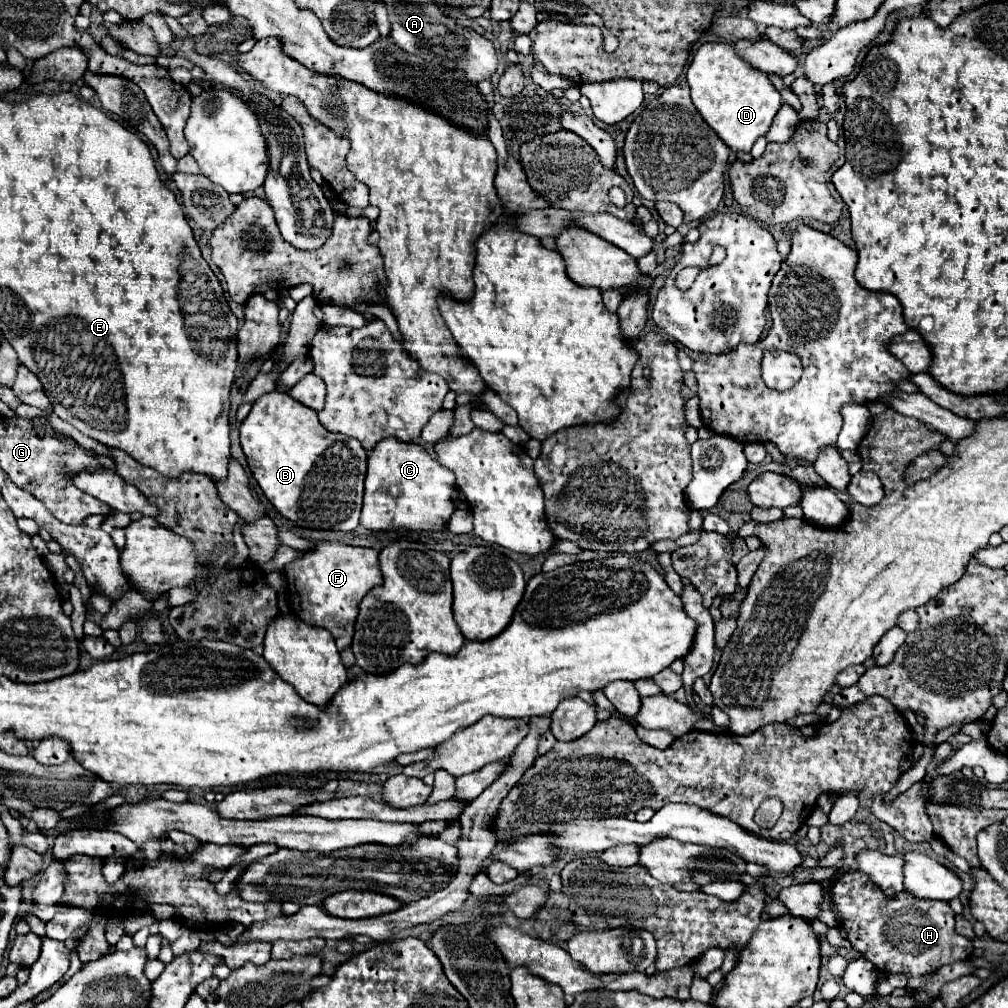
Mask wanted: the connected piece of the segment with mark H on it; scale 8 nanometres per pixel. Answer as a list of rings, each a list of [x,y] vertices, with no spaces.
[[[843,873],[839,879],[831,885],[831,897],[833,897],[833,909],[841,921],[839,931],[845,935],[845,939],[853,945],[855,951],[859,951],[865,959],[869,959],[879,971],[883,973],[905,973],[909,977],[935,973],[939,967],[955,961],[963,961],[973,953],[973,941],[959,935],[955,931],[955,919],[953,911],[947,901],[925,901],[917,899],[907,891],[897,893],[895,897],[887,897],[869,881],[863,877],[863,873]]]

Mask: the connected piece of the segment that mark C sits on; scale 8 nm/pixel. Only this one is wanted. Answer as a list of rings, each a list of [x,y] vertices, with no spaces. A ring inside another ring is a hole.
[[[387,437],[367,453],[361,525],[371,531],[441,531],[443,523],[451,519],[455,509],[453,495],[455,477],[449,469],[433,459],[421,445],[405,443],[397,437]]]

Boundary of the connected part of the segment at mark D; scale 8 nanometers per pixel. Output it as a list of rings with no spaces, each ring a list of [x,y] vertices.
[[[703,43],[687,69],[687,83],[691,87],[693,105],[731,151],[749,153],[753,143],[769,131],[781,107],[779,91],[771,85],[767,75],[741,61],[727,43]]]

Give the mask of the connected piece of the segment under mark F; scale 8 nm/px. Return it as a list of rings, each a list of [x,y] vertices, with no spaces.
[[[319,543],[311,553],[307,553],[303,559],[293,561],[291,565],[287,565],[283,569],[287,583],[289,583],[289,591],[291,597],[289,605],[293,609],[293,613],[303,619],[309,625],[319,625],[325,627],[333,639],[337,641],[339,649],[345,649],[351,645],[353,639],[353,621],[357,617],[357,605],[361,601],[361,597],[373,587],[381,583],[381,571],[379,571],[379,561],[377,561],[379,551],[377,549],[367,549],[367,547],[351,547],[351,545],[343,545],[343,543]]]

